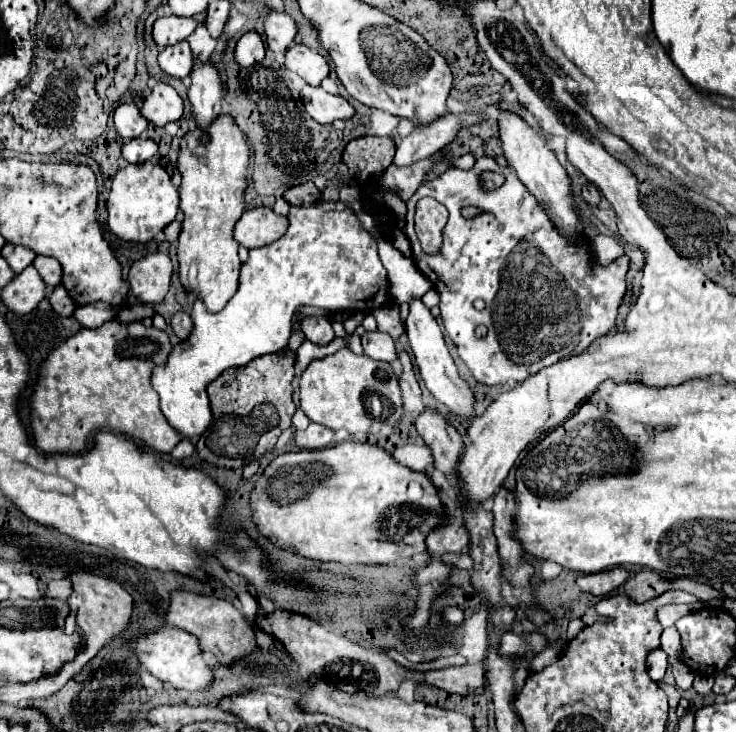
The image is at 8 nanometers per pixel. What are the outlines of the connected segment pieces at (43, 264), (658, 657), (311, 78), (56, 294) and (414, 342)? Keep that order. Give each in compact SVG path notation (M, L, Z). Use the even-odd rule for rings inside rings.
M37 255L33 261L33 267L39 271L39 275L43 277L43 281L47 283L49 289L57 287L61 283L61 263L53 257L45 257L45 255Z
M655 649L649 653L647 657L647 673L653 681L661 681L665 671L667 671L669 663L667 663L667 653L663 649Z
M307 45L289 47L289 51L285 53L285 65L289 71L297 73L313 87L319 87L321 81L331 73L327 59Z
M59 285L55 291L53 291L53 295L51 295L51 307L59 313L59 315L65 315L65 317L71 317L73 315L73 311L77 309L77 303L69 297L69 293L67 293L67 289L63 287L63 285Z
M415 299L411 301L411 311L409 311L409 317L407 317L407 335L409 335L409 343L411 343L411 349L413 349L413 355L415 355L415 361L419 365L419 373L421 373L421 379L425 381L427 389L433 393L433 397L437 401L441 401L443 405L447 405L453 413L457 413L465 423L471 423L477 413L475 413L475 393L471 391L469 383L461 379L451 355L449 355L449 349L445 345L445 339L443 339L443 333L441 333L441 327L437 325L437 321L431 317L429 309L423 305L423 301Z

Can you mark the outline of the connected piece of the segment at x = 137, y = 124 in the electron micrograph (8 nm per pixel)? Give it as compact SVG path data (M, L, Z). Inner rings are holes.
M119 105L117 111L115 111L115 127L117 127L117 133L129 141L129 139L135 139L139 137L145 129L147 129L147 119L139 113L137 105Z

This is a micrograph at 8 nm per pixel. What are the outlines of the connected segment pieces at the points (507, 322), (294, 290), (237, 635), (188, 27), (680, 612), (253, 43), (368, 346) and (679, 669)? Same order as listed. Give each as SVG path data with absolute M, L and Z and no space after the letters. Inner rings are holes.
M481 157L475 161L475 165L469 171L449 169L437 179L431 179L425 185L421 185L417 193L413 195L413 199L407 201L405 235L411 241L413 259L417 267L421 269L421 273L427 275L427 279L433 283L433 287L441 295L439 309L441 309L447 335L457 345L457 353L463 359L463 363L469 367L473 377L483 385L503 385L507 381L523 381L529 375L541 371L547 365L557 363L563 357L581 353L593 343L593 339L609 333L615 327L617 309L627 289L625 275L629 269L629 259L623 255L607 267L595 263L591 257L591 249L587 245L575 245L569 239L561 237L559 231L555 231L555 225L549 221L545 209L527 191L527 187L517 179L513 167L501 167L495 159ZM483 171L503 173L505 185L491 191L483 189L479 183L479 175ZM421 197L433 197L439 203L443 203L449 211L449 223L443 231L443 247L437 255L427 255L421 249L419 239L413 231L415 205ZM465 205L477 205L485 209L485 213L475 219L465 219L461 215L461 209ZM475 299L485 301L483 311L473 309ZM479 325L485 325L489 329L483 339L475 335L475 327Z
M321 201L311 207L291 207L287 233L261 249L249 249L249 261L241 265L239 289L219 313L205 311L201 299L193 303L193 333L189 339L173 347L173 355L165 367L155 367L153 389L161 397L161 411L169 423L187 439L201 435L211 423L211 409L207 397L209 381L217 379L225 369L249 363L253 357L275 353L287 347L291 335L291 319L299 305L321 307L325 311L351 311L359 301L369 301L377 297L377 307L387 303L389 297L389 277L377 255L377 239L359 223L353 209L343 203Z
M177 591L173 593L173 601L169 605L165 621L169 627L185 629L191 635L197 635L197 639L201 641L201 649L213 653L221 661L221 665L233 665L241 661L247 653L253 653L259 649L255 641L253 625L243 617L243 613L233 603L223 599Z
M161 17L155 21L153 25L153 39L157 45L167 47L167 45L175 45L183 39L187 39L197 27L197 21L193 17Z
M665 605L665 607L661 607L661 611L659 611L659 623L661 623L663 627L675 625L675 621L677 621L679 617L685 617L685 615L689 615L691 611L693 611L691 605Z
M249 31L245 33L235 49L235 59L241 67L251 67L255 63L261 63L265 57L265 43L259 33Z
M381 331L366 332L361 336L361 344L365 355L369 355L371 359L377 361L395 361L397 359L397 351L395 341Z
M669 659L671 661L671 667L673 667L673 675L675 675L675 683L679 689L689 689L693 685L693 679L695 675L691 675L689 667L685 667L685 663L681 663L679 659Z

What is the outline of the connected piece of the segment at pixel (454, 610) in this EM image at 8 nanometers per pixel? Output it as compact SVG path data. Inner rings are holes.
M443 607L443 609L441 609L441 619L455 629L455 627L459 627L459 625L463 623L465 613L463 613L463 609L459 609L459 607Z

